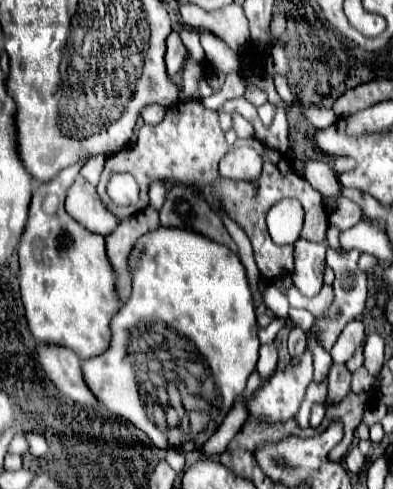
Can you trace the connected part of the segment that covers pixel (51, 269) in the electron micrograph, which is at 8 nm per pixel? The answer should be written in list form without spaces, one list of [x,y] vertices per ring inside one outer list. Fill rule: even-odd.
[[[87,160],[61,170],[53,180],[35,188],[29,206],[29,218],[19,244],[21,300],[31,334],[39,344],[59,344],[73,350],[81,360],[95,358],[109,348],[111,318],[121,302],[115,286],[115,270],[105,252],[105,238],[91,234],[75,222],[63,208],[65,190]],[[41,240],[41,262],[33,256],[33,242]]]

